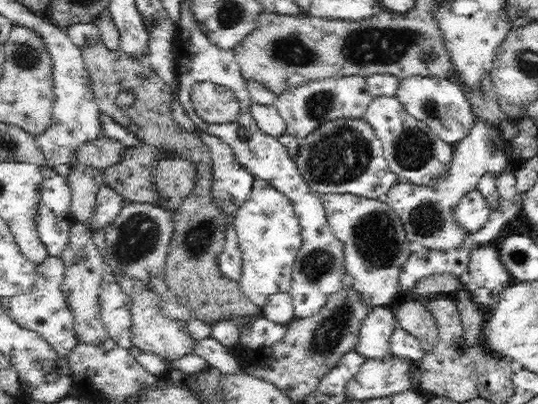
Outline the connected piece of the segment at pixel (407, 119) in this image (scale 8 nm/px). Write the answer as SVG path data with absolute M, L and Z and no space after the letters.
M395 97L374 98L363 117L382 140L389 168L401 182L425 184L449 168L454 144L442 140L432 128L412 117Z

